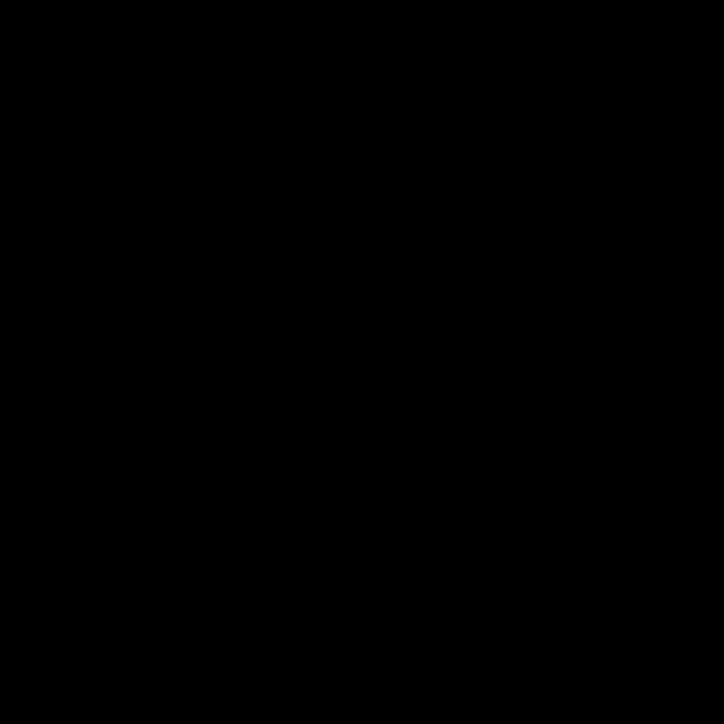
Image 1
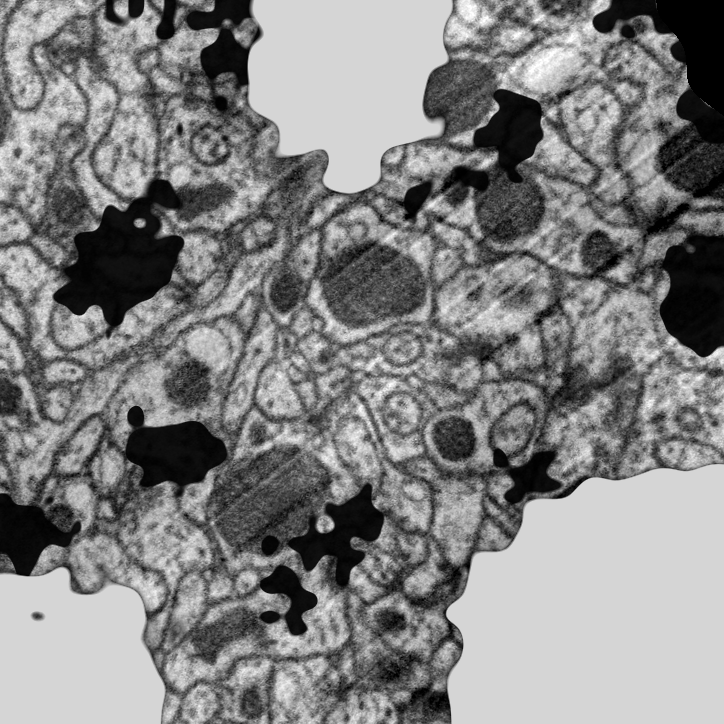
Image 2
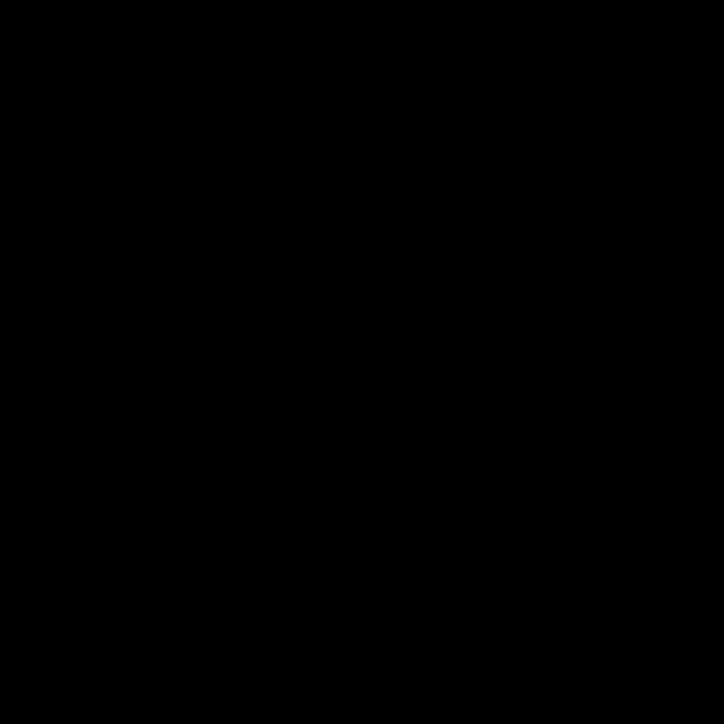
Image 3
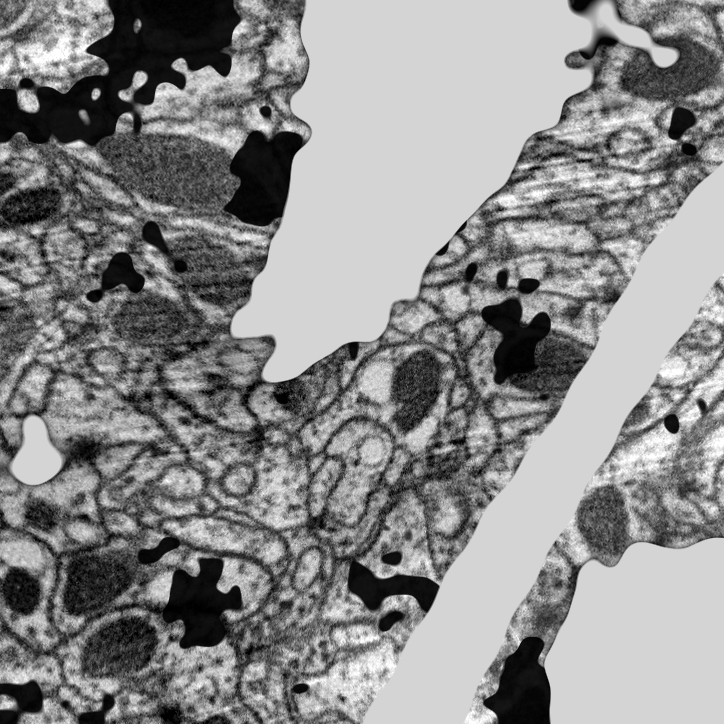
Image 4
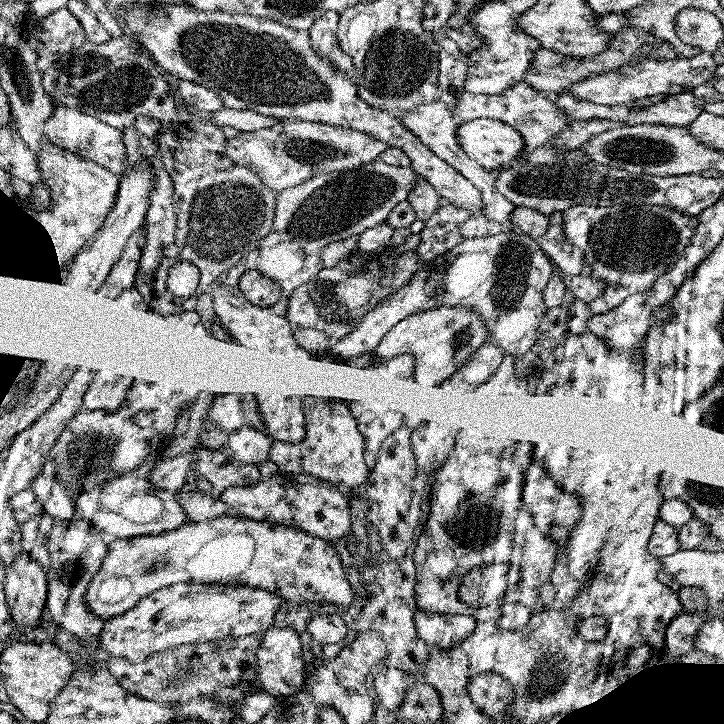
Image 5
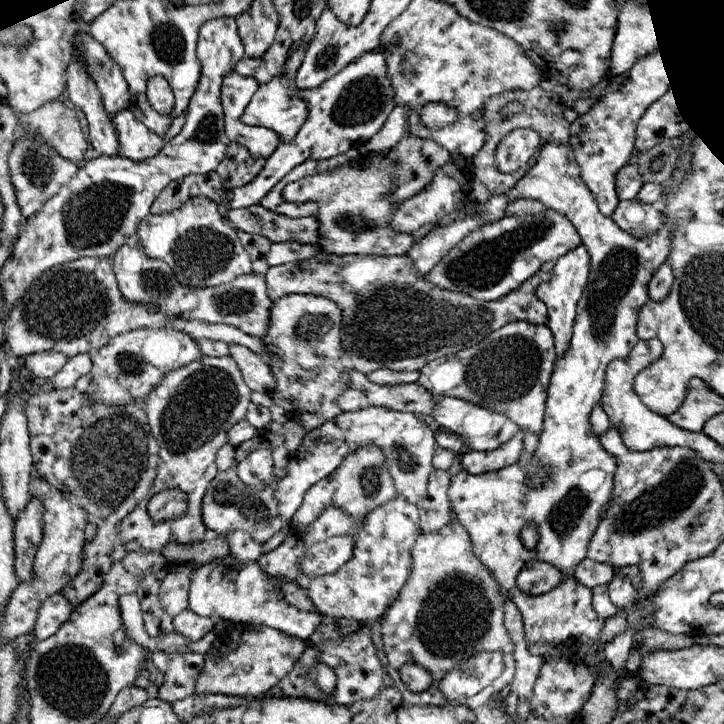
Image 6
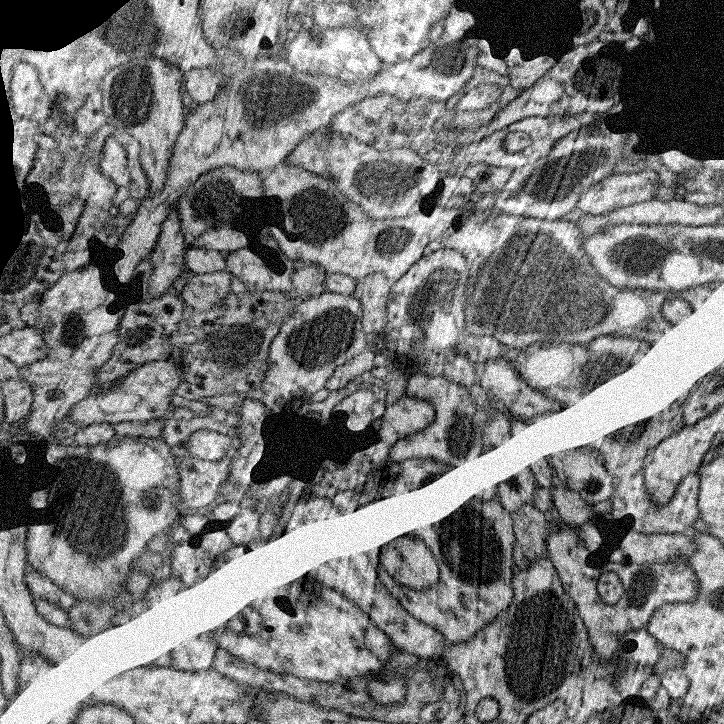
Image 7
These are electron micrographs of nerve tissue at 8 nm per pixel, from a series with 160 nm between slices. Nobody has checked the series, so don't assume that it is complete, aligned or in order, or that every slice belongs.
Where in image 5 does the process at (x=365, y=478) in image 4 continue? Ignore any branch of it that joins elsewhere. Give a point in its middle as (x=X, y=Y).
(x=448, y=339)

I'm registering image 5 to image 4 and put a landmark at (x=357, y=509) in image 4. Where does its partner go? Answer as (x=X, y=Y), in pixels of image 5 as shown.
(x=416, y=467)

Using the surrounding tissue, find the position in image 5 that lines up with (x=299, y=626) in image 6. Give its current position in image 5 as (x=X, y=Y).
(x=343, y=486)

